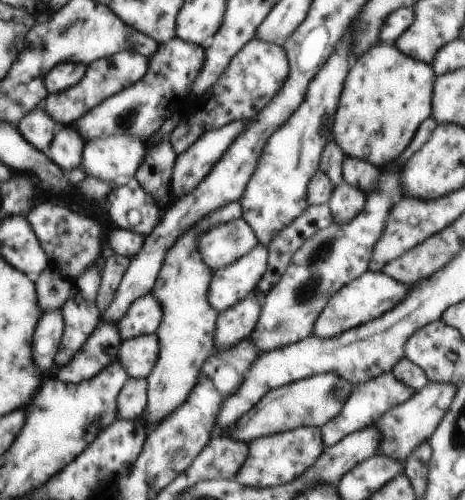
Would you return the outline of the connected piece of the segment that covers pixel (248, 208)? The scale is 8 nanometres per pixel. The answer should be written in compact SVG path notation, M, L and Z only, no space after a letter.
M358 17L354 20L354 23L350 26L350 29L346 32L346 35L342 38L341 43L335 48L335 51L331 54L331 57L327 60L327 63L315 74L315 77L310 81L310 84L307 88L307 93L305 94L304 102L293 112L293 115L283 124L271 137L268 137L267 143L261 152L259 161L257 162L257 167L249 180L249 183L246 185L245 191L243 192L242 199L239 203L242 205L242 218L253 228L255 235L257 236L258 243L263 244L267 247L272 239L280 233L281 230L284 230L294 219L297 219L301 213L307 211L309 208L308 201L306 200L308 183L309 180L313 177L313 174L320 169L320 159L324 147L327 145L327 142L332 139L332 125L334 120L334 115L337 111L337 106L339 103L339 95L341 95L341 89L343 89L345 78L347 77L349 68L355 59L355 55L352 53L352 29L356 26L356 21Z

